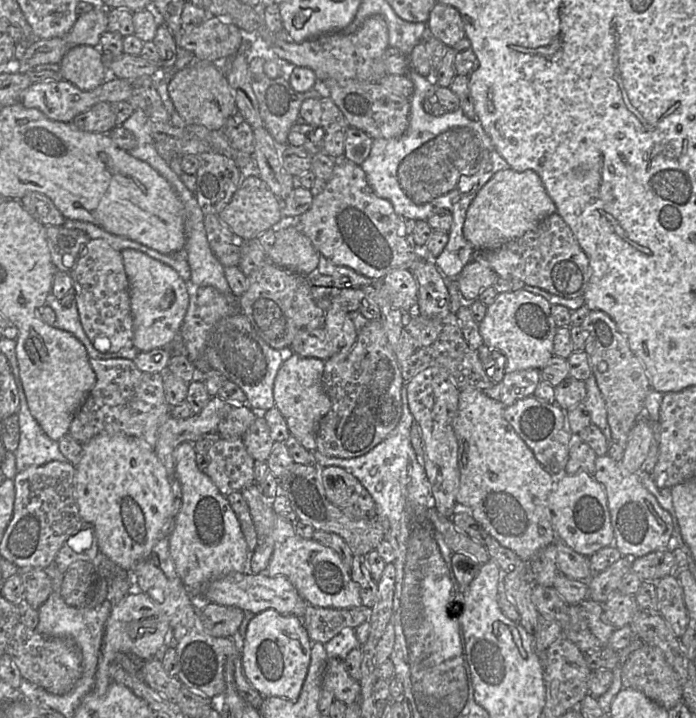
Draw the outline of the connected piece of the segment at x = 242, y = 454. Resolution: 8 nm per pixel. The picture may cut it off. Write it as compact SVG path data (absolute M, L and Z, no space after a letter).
M242 438L217 439L207 455L209 464L203 472L224 496L255 483L255 460L248 454Z

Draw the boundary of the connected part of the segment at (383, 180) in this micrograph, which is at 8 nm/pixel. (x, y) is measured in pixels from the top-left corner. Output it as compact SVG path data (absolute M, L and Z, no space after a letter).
M409 69L407 76L413 82L414 92L410 97L410 119L406 132L398 138L373 139L369 155L360 167L374 193L390 201L399 217L408 217L416 221L427 220L440 209L445 208L451 211L453 222L448 233L448 242L442 253L432 259L439 268L441 275L444 273L448 279L458 279L463 268L474 259L477 252L463 235L468 207L477 192L496 172L508 169L510 166L496 150L480 121L477 118L467 117L461 107L447 111L441 116L434 116L425 112L423 103L426 99L434 96L436 84L431 77L421 76L412 69Z

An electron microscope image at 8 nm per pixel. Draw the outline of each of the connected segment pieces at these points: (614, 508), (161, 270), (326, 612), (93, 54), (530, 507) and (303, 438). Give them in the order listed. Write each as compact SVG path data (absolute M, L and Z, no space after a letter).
M602 455L596 457L594 478L606 492L614 545L622 556L634 559L668 547L673 532L672 517L643 486L638 473L626 473L619 462L609 455Z
M134 249L120 252L129 281L134 347L143 352L163 348L180 334L189 305L189 283L186 283L173 268L143 252Z
M308 605L302 623L312 642L326 644L344 628L356 629L369 621L370 609L357 608L332 609Z
M80 45L70 49L60 63L63 79L82 91L92 91L107 79L110 72L96 47Z
M478 388L460 390L454 432L458 440L457 506L468 511L502 546L529 562L542 547L556 543L548 496L557 477L535 458L504 418L505 406Z
M294 352L280 366L273 388L275 407L286 420L288 429L307 450L316 451L318 423L331 408L331 401L322 385L325 361L314 357L303 357Z

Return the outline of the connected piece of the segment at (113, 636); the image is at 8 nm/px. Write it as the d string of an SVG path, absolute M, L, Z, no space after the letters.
M143 592L127 594L119 603L112 606L106 621L98 650L98 664L92 691L98 696L107 693L112 682L109 676L109 667L114 662L117 653L134 654L143 660L158 657L168 645L169 632L170 624L167 615L147 594Z

